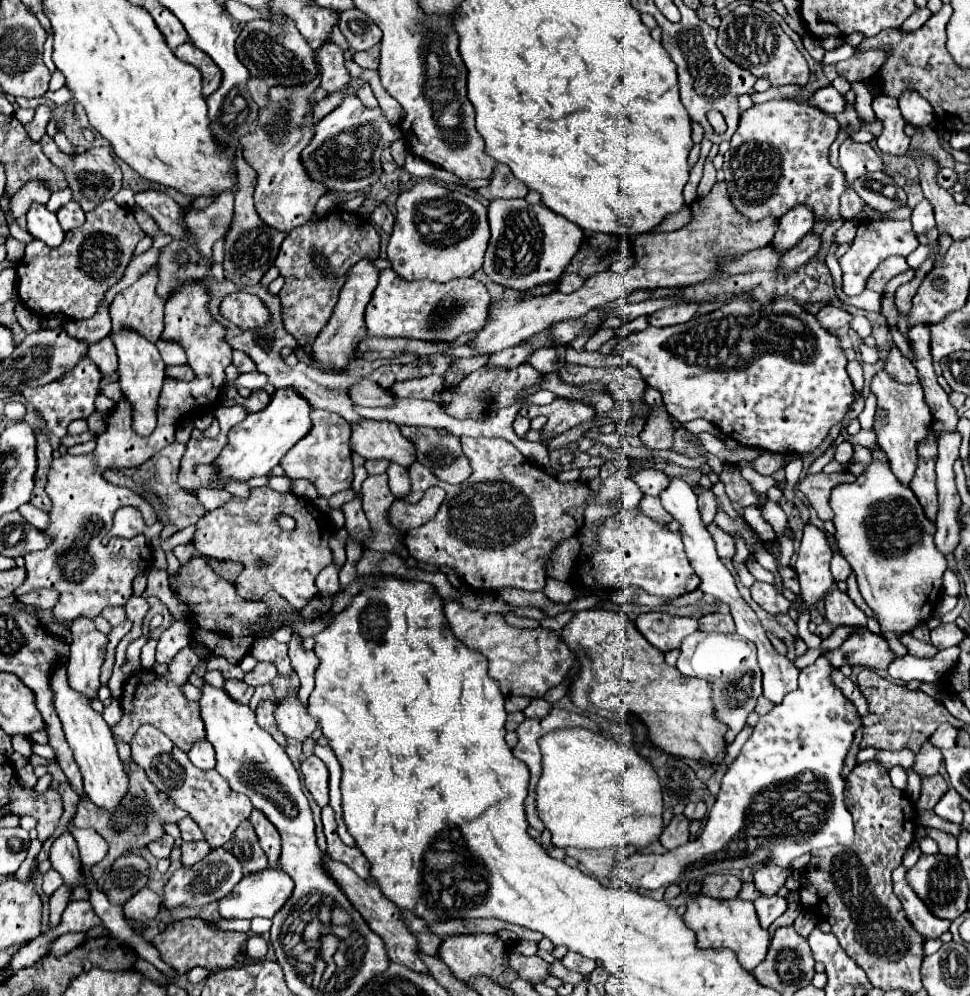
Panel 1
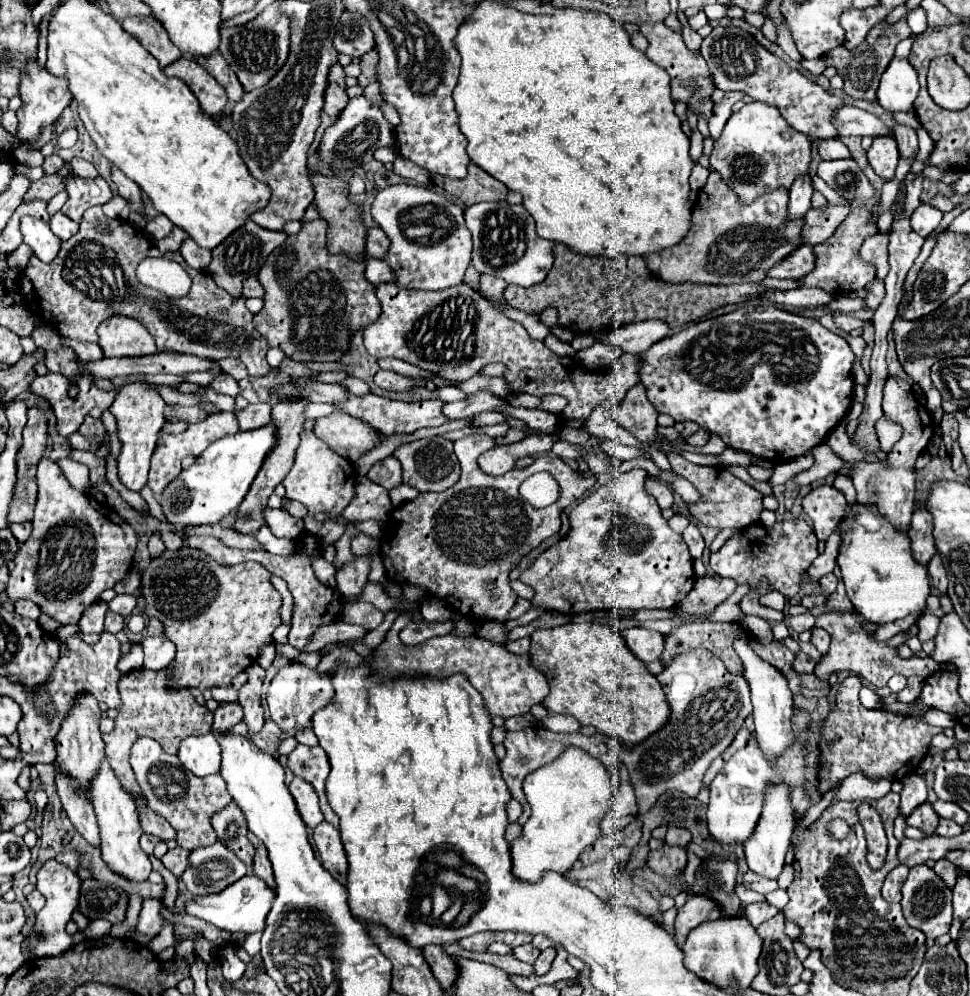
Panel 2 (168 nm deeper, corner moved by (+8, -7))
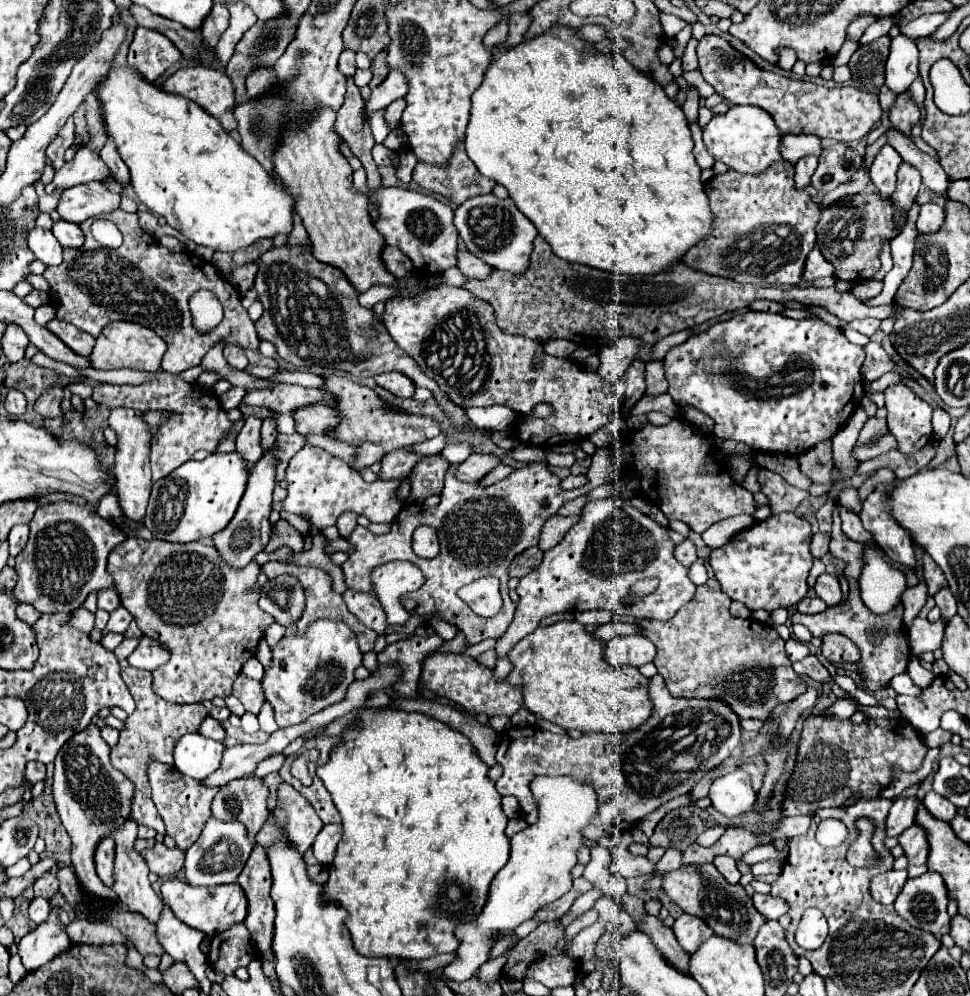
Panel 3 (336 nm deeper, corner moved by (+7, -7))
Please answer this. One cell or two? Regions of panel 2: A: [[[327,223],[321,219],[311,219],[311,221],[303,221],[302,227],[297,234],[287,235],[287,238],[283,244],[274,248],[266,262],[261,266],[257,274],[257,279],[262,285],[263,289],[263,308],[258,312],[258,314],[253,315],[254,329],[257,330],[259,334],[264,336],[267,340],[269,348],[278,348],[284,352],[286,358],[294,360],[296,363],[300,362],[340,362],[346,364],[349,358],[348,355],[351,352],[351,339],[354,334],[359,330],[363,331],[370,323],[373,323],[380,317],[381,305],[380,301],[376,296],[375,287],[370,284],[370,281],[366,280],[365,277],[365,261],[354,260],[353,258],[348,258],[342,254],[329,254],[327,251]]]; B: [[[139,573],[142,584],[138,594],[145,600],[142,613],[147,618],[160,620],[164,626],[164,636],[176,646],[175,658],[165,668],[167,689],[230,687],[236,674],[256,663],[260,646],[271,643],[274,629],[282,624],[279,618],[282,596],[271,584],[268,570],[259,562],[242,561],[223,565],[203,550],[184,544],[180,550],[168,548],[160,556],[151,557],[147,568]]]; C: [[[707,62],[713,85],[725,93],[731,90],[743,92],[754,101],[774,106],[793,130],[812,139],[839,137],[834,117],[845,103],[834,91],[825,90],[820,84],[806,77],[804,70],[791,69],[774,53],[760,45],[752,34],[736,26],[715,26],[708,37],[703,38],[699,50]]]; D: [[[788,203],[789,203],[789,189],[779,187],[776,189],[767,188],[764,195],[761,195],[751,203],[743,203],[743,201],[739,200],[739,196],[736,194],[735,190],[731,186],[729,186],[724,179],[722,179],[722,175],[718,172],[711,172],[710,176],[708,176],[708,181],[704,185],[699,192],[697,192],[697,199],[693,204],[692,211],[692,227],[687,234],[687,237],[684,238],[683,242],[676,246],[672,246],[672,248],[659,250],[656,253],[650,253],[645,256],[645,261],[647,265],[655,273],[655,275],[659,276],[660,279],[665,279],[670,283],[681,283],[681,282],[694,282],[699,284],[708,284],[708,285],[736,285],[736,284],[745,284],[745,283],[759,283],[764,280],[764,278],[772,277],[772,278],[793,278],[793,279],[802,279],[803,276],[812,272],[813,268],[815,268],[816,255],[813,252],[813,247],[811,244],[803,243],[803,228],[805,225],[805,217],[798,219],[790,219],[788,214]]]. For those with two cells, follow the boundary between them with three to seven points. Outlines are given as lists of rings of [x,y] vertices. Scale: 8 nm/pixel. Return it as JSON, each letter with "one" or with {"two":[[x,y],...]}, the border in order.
{"A":"one","B":"one","C":"one","D":{"two":[[803,244],[798,246],[782,261],[776,263],[767,272],[767,275]]}}

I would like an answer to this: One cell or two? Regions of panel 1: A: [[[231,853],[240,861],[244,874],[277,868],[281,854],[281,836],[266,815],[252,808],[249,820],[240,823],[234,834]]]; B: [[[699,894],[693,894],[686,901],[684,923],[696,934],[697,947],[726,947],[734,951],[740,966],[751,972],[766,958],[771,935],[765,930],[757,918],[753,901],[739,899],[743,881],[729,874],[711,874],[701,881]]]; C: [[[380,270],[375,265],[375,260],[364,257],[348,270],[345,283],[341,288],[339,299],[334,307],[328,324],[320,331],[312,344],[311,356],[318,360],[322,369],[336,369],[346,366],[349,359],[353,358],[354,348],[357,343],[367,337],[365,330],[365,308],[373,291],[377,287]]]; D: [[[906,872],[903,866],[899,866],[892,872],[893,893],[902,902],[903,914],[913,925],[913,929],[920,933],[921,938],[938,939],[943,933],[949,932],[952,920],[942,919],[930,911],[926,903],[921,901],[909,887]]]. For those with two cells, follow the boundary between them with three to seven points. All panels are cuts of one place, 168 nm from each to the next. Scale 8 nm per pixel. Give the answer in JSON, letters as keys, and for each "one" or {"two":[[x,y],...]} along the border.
{"A":{"two":[[249,820],[258,839],[258,844],[266,855],[269,866]]},"B":{"two":[[699,894],[708,894],[715,898],[723,899],[737,898]]},"C":"one","D":"one"}

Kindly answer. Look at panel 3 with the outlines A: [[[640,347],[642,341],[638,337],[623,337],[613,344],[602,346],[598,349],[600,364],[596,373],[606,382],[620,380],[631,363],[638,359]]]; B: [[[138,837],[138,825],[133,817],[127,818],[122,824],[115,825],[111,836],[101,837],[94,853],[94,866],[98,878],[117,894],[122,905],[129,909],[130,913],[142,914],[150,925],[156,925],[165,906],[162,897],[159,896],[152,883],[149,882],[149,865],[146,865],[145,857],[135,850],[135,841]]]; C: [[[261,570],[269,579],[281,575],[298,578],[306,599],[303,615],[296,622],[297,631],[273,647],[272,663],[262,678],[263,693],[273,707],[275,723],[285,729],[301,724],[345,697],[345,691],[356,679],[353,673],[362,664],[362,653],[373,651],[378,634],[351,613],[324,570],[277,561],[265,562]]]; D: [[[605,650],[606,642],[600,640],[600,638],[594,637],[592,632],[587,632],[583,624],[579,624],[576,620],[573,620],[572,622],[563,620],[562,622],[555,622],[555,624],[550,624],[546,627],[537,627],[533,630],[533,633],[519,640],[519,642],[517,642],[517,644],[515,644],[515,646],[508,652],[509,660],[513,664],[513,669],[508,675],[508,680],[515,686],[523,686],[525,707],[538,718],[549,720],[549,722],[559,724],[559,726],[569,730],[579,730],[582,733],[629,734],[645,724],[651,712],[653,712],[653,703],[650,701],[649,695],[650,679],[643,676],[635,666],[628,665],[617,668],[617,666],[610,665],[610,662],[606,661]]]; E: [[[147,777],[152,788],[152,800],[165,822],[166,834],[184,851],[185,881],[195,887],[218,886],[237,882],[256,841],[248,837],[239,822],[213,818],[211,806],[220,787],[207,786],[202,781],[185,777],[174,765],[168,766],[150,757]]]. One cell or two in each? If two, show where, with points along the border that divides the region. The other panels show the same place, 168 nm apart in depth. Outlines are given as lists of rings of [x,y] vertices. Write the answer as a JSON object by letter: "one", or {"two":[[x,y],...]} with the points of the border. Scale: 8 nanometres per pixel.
{"A":"one","B":{"two":[[111,835],[114,842],[114,852],[111,872],[112,883],[110,886]]},"C":{"two":[[294,632],[304,632],[314,621],[340,620],[352,630],[362,652]]},"D":"one","E":{"two":[[212,815],[206,820],[196,840],[184,851]]}}

